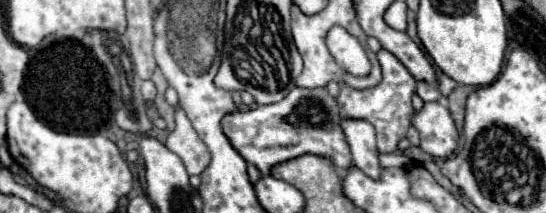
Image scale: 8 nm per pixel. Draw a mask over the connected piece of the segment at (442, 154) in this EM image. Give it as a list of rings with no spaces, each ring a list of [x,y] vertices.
[[[426,102],[420,112],[414,112],[412,124],[420,132],[420,148],[434,158],[448,158],[458,144],[458,130],[446,106]]]

